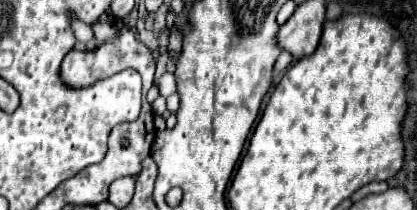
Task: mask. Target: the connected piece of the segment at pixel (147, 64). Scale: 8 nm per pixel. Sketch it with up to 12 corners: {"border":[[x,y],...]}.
{"border":[[128,28],[114,42],[72,50],[60,78],[86,88],[126,68],[154,82],[152,52]]}

